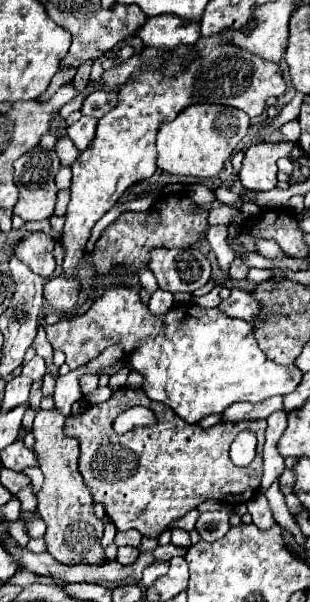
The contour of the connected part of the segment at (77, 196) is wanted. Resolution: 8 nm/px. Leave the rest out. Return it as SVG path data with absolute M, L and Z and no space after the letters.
M200 37L196 43L200 59L192 63L180 77L164 77L158 71L144 69L128 89L120 89L118 105L98 121L96 141L84 153L80 153L76 165L72 165L72 199L66 211L64 235L60 239L64 247L62 275L66 279L78 277L78 265L84 255L90 231L94 223L120 199L120 195L136 181L148 179L156 171L156 131L160 123L172 121L184 107L194 103L220 103L242 109L250 117L262 115L268 97L280 97L286 89L284 77L278 65L260 61L256 55L236 49L214 37Z

